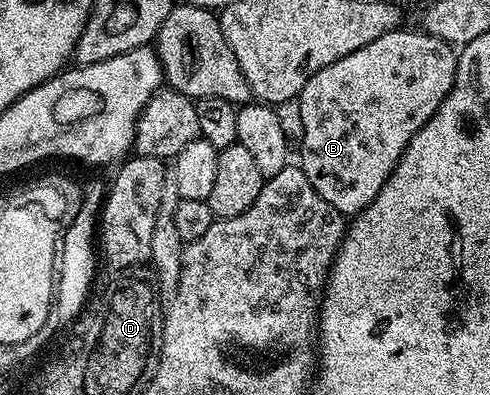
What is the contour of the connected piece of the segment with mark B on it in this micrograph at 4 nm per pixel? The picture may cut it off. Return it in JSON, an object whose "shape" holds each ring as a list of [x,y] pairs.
{"shape":[[[399,29],[384,33],[384,37],[376,37],[376,41],[372,41],[372,45],[364,45],[364,49],[356,49],[356,53],[348,53],[348,57],[340,57],[340,61],[332,61],[332,65],[317,71],[304,85],[302,92],[298,94],[300,117],[304,121],[304,137],[300,141],[302,172],[306,174],[308,181],[312,181],[312,189],[316,189],[316,193],[320,193],[320,197],[324,197],[324,201],[328,201],[328,205],[335,207],[344,217],[359,215],[368,205],[372,205],[372,201],[380,193],[380,189],[384,189],[388,177],[396,169],[404,149],[410,144],[414,134],[438,112],[438,107],[444,101],[444,97],[448,97],[448,93],[453,89],[456,81],[458,57],[455,48],[449,43],[426,34],[421,29],[406,30]]]}

